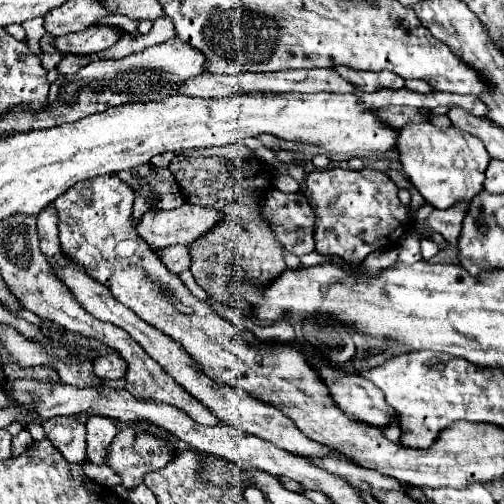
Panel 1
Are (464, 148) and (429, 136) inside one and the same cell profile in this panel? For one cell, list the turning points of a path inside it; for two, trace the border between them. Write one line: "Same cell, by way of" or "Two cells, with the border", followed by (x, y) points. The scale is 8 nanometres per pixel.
Same cell, by way of (448, 146)

